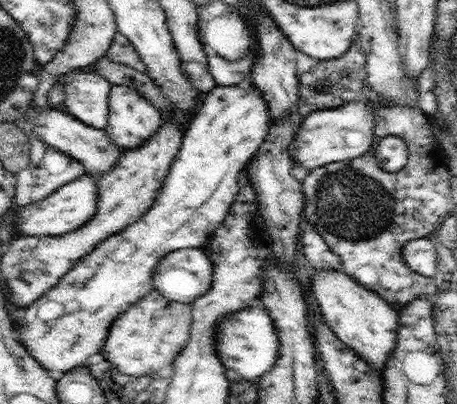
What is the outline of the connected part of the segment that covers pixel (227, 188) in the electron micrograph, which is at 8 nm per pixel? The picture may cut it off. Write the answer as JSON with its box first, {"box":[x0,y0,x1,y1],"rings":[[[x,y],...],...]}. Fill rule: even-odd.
{"box":[16,83,271,380],"rings":[[[250,83],[238,88],[216,85],[201,98],[198,108],[183,135],[182,146],[170,166],[164,186],[146,214],[96,244],[54,287],[23,310],[24,317],[16,324],[18,339],[54,380],[60,380],[68,371],[83,366],[88,357],[102,352],[100,349],[114,319],[155,289],[153,273],[164,255],[188,247],[200,248],[211,239],[216,229],[221,230],[222,221],[226,219],[240,189],[238,178],[266,140],[271,127],[270,113],[262,93]]]}

